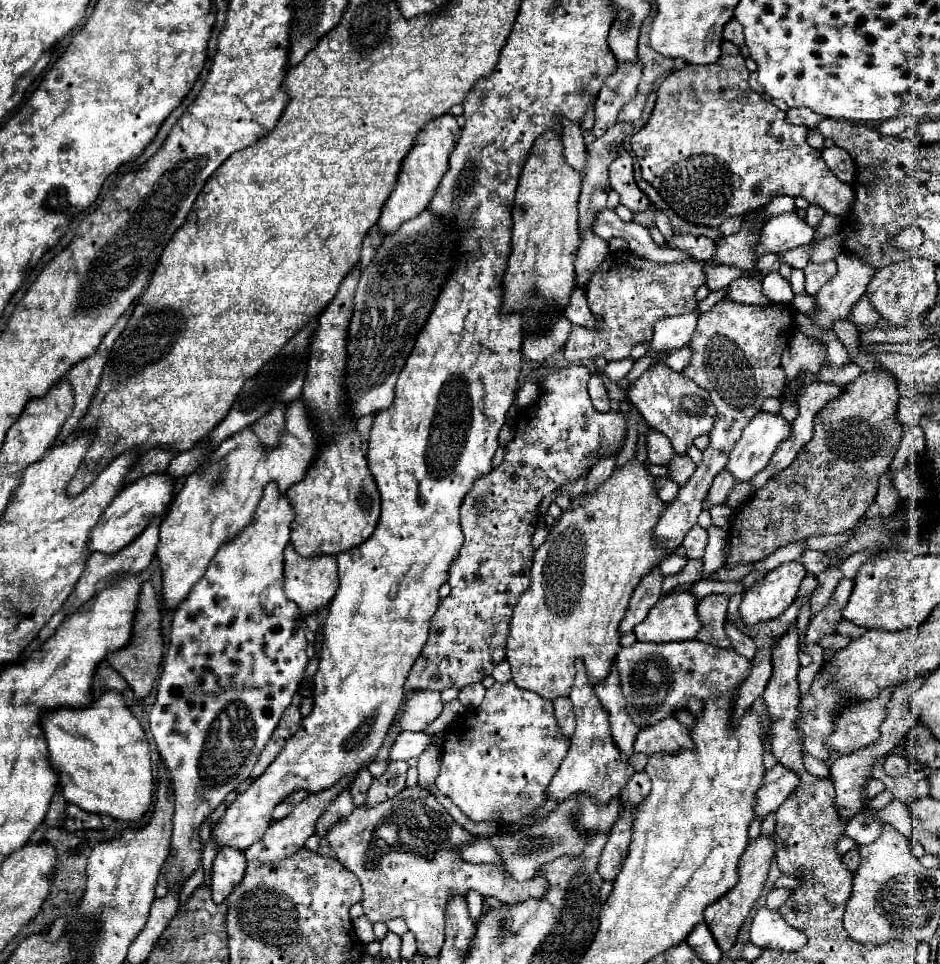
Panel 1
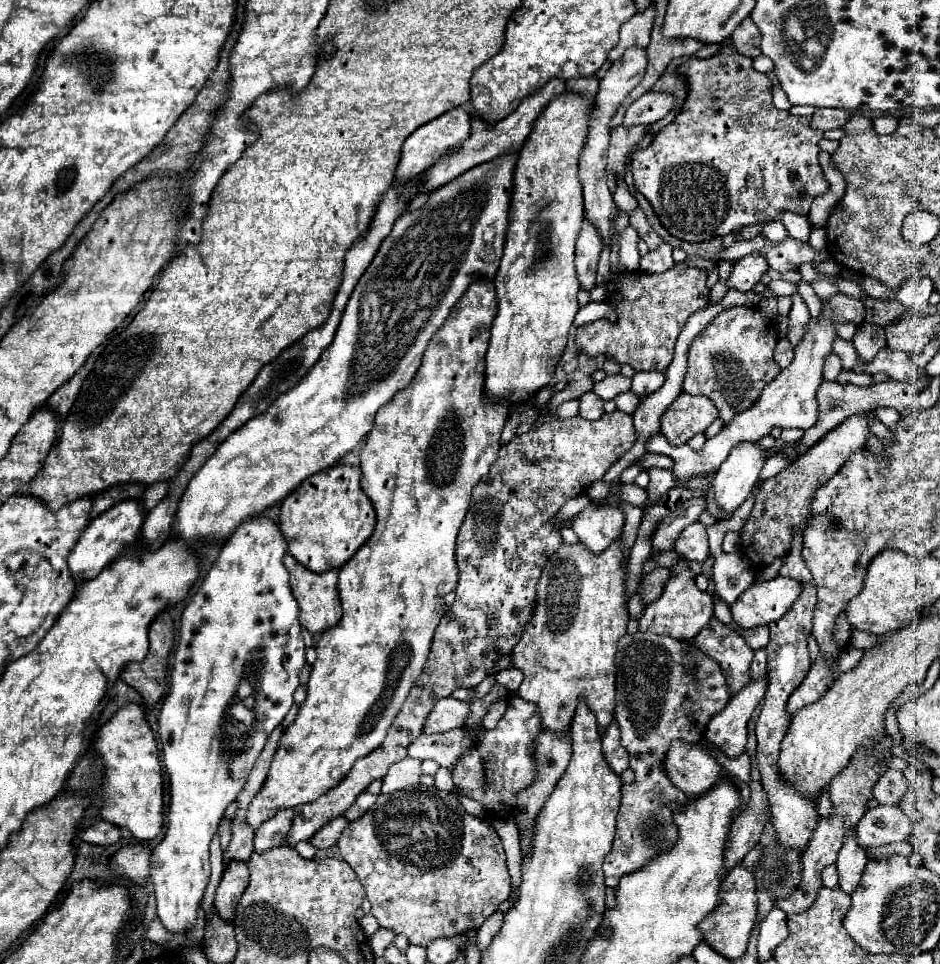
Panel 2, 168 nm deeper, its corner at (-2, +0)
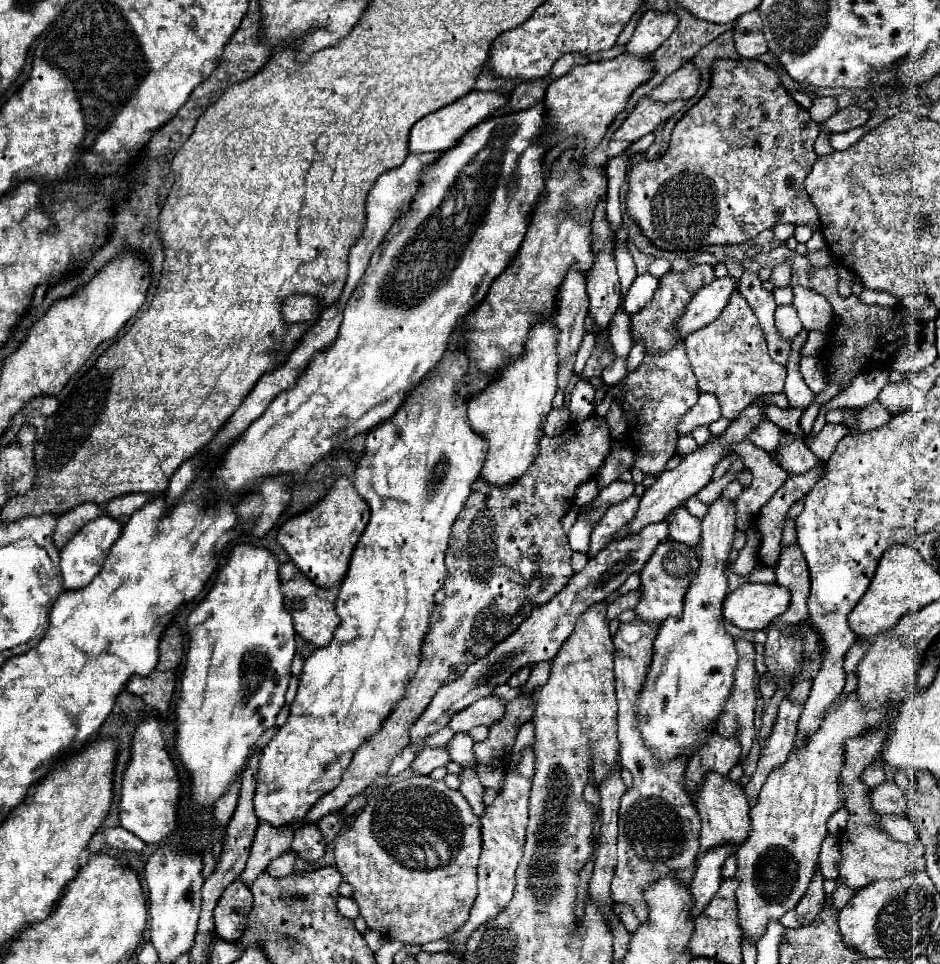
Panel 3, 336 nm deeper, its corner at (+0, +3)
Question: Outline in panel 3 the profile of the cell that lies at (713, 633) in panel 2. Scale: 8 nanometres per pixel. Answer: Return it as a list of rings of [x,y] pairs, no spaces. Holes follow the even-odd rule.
[[[736,639],[736,647],[738,647],[738,667],[736,667],[736,683],[734,683],[734,691],[730,695],[730,699],[724,705],[724,713],[720,715],[716,733],[722,737],[734,737],[740,741],[742,747],[742,755],[740,761],[742,763],[752,747],[752,741],[756,737],[756,729],[754,729],[754,707],[756,707],[756,687],[754,687],[754,677],[756,677],[756,669],[754,669],[754,645],[744,641],[744,639]]]

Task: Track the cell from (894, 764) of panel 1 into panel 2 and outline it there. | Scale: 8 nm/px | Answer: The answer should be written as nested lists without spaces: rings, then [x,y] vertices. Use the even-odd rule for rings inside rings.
[[[886,770],[874,784],[874,798],[880,804],[898,804],[908,784],[900,770]]]

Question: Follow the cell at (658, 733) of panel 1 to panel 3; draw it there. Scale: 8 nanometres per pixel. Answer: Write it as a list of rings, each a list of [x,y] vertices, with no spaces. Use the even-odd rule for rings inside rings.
[[[708,773],[704,779],[704,787],[698,795],[696,809],[702,817],[702,831],[700,831],[700,847],[702,851],[716,849],[722,845],[738,847],[750,833],[750,805],[746,801],[744,789],[740,785],[734,785],[728,777],[722,777],[720,773]]]

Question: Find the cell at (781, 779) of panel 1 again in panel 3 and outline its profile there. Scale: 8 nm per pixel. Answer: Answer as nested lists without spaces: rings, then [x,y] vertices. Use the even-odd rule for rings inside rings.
[[[718,847],[718,849],[706,851],[700,857],[694,881],[690,885],[690,893],[692,893],[692,899],[694,899],[694,905],[690,909],[692,919],[696,919],[704,911],[708,901],[712,901],[712,897],[716,895],[716,891],[720,887],[720,881],[722,881],[722,877],[720,877],[722,865],[732,855],[732,851],[734,851],[732,847],[728,847],[728,849]]]

